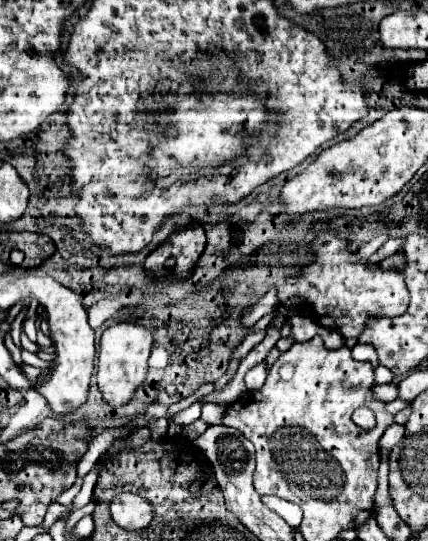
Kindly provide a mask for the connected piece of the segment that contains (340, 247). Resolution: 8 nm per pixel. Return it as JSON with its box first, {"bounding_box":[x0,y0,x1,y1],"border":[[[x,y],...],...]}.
{"bounding_box":[278,230,408,338],"border":[[[334,230],[320,232],[312,244],[314,262],[306,266],[296,284],[286,284],[278,288],[278,298],[300,298],[314,312],[318,324],[328,330],[340,332],[344,338],[358,336],[366,328],[370,316],[400,316],[408,308],[408,288],[404,276],[396,270],[380,270],[378,266],[364,266],[354,260],[354,254],[348,250],[348,242],[340,238]]]}

